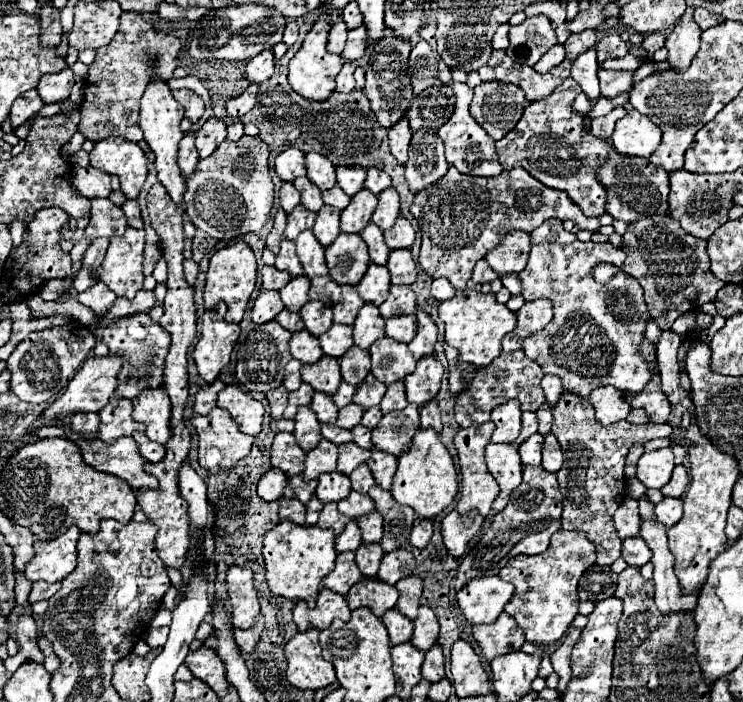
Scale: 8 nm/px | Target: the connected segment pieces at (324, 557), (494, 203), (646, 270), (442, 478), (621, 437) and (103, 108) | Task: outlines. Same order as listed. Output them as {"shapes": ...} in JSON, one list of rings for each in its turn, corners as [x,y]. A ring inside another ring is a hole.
{"shapes":[[[[279,522],[265,534],[263,544],[265,568],[267,568],[267,586],[275,596],[299,600],[315,600],[321,590],[321,580],[335,566],[335,532],[323,530],[319,526],[293,526],[293,522]]],[[[451,166],[441,180],[415,194],[409,210],[419,222],[423,234],[419,254],[421,268],[433,278],[447,278],[459,290],[467,288],[477,260],[485,258],[485,254],[497,246],[505,232],[533,232],[537,226],[551,218],[575,220],[581,230],[589,232],[597,232],[599,228],[597,218],[587,218],[581,214],[581,208],[569,202],[565,194],[541,186],[541,182],[537,182],[527,170],[521,168],[501,172],[495,178],[477,178],[465,176]]],[[[669,214],[629,222],[627,232],[623,234],[623,252],[627,258],[621,272],[639,280],[641,288],[645,290],[649,314],[661,330],[669,330],[681,314],[693,312],[705,302],[713,302],[715,294],[725,286],[709,270],[707,242],[685,234],[679,222]]],[[[419,430],[413,438],[413,446],[407,454],[399,458],[399,468],[393,478],[391,494],[399,504],[407,504],[415,510],[419,518],[435,518],[441,514],[457,496],[457,470],[453,466],[453,458],[449,450],[439,440],[435,430]]],[[[563,390],[559,402],[553,406],[553,434],[563,448],[563,468],[557,472],[559,490],[563,494],[563,528],[565,530],[585,530],[597,546],[597,564],[611,566],[621,556],[623,540],[617,536],[613,526],[613,514],[625,496],[625,472],[623,462],[625,454],[633,444],[645,444],[653,438],[669,438],[673,428],[669,424],[629,424],[617,422],[611,426],[601,426],[593,416],[577,416],[577,398],[583,398],[575,392]],[[575,488],[583,494],[585,504],[575,504]]],[[[123,11],[119,32],[107,46],[97,50],[97,58],[89,66],[85,100],[81,104],[81,134],[93,142],[105,136],[121,136],[131,142],[141,142],[143,134],[137,124],[139,100],[153,74],[161,78],[173,78],[173,70],[179,66],[181,48],[183,44],[177,36],[165,34],[161,28],[145,22],[137,12]],[[149,58],[157,58],[155,70],[147,66]]]]}

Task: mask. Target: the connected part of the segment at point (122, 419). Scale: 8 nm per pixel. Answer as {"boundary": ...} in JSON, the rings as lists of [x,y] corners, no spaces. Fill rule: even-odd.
{"boundary":[[[111,396],[109,402],[97,412],[99,414],[99,432],[97,436],[103,442],[113,444],[117,438],[121,436],[131,436],[135,430],[145,430],[145,426],[141,426],[139,422],[133,420],[131,416],[131,400],[121,398],[121,396]]]}

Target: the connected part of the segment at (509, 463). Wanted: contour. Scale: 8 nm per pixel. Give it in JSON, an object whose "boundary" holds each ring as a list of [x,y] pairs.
{"boundary":[[[489,444],[485,450],[485,460],[489,472],[501,486],[501,494],[493,502],[493,510],[501,512],[509,502],[509,494],[521,484],[523,464],[513,444]]]}

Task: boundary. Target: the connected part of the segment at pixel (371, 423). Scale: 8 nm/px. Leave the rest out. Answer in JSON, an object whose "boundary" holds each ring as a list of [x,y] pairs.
{"boundary":[[[375,406],[375,408],[369,408],[369,410],[365,410],[365,414],[363,414],[363,420],[361,420],[361,424],[365,426],[365,428],[369,428],[369,430],[373,430],[377,424],[379,424],[379,420],[381,420],[381,408],[379,406]]]}

